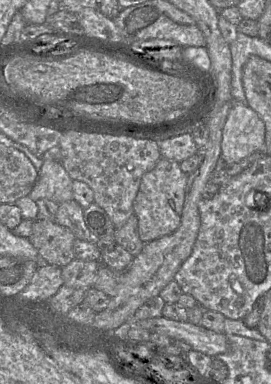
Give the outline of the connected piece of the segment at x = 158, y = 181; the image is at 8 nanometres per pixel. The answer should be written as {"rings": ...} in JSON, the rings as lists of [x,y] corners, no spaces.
{"rings":[[[163,157],[152,170],[142,176],[133,209],[138,218],[139,236],[144,243],[172,234],[178,229],[184,207],[187,180],[188,175],[181,170],[180,163]]]}

